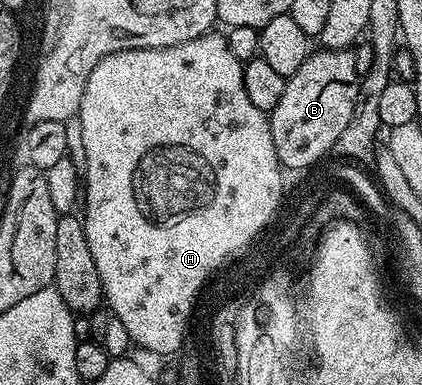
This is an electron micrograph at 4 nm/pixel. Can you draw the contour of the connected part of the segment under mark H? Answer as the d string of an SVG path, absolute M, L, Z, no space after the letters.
M210 33L208 35L200 35L197 39L192 39L186 43L180 43L174 47L135 47L132 51L117 51L113 55L108 55L106 59L101 59L99 65L95 65L95 69L91 73L91 77L87 81L87 89L85 96L81 102L79 112L79 120L81 119L81 147L85 150L85 167L83 163L83 203L85 199L85 215L83 214L83 222L86 231L87 245L90 246L91 256L95 259L95 266L99 271L99 278L102 282L104 291L104 302L107 304L108 310L111 312L112 318L118 323L121 322L121 327L142 347L145 351L154 351L157 355L173 355L176 356L182 350L182 346L187 339L189 325L194 318L193 302L197 299L197 294L201 291L201 286L208 281L212 276L218 274L219 265L223 265L225 255L230 256L230 252L235 251L241 244L245 244L250 235L253 235L257 228L261 227L265 220L269 219L269 215L273 214L273 208L277 206L277 196L280 195L280 190L285 186L285 179L282 179L283 168L279 157L275 153L275 141L271 137L271 129L269 128L269 116L266 112L255 109L254 102L247 95L245 88L245 68L242 61L237 59L229 48L229 43L224 34Z

